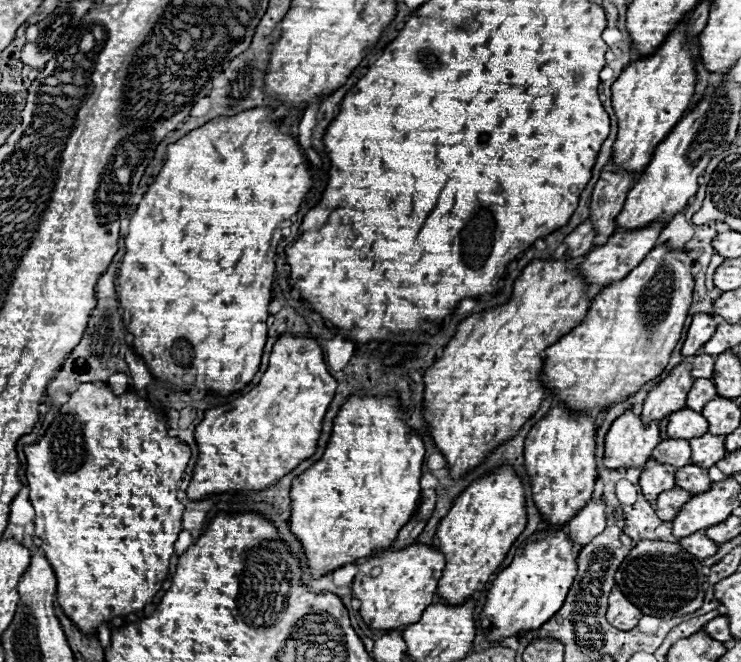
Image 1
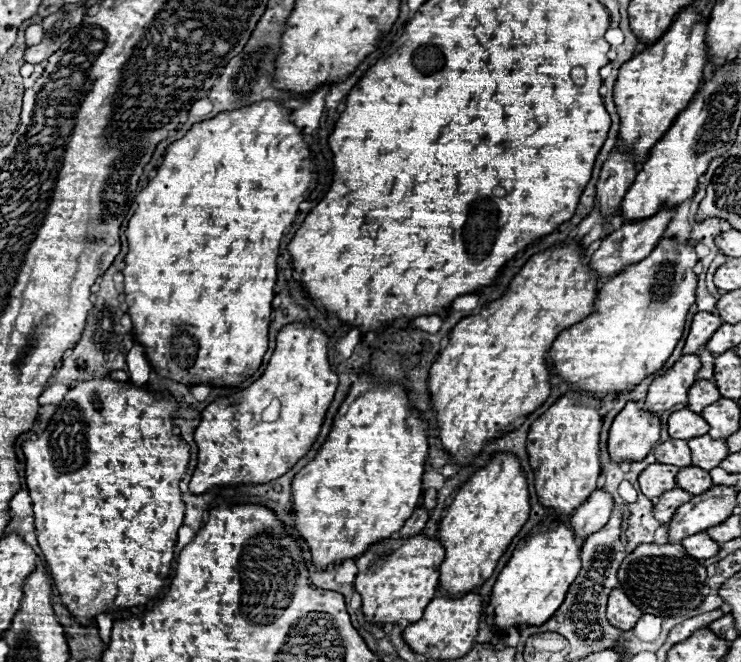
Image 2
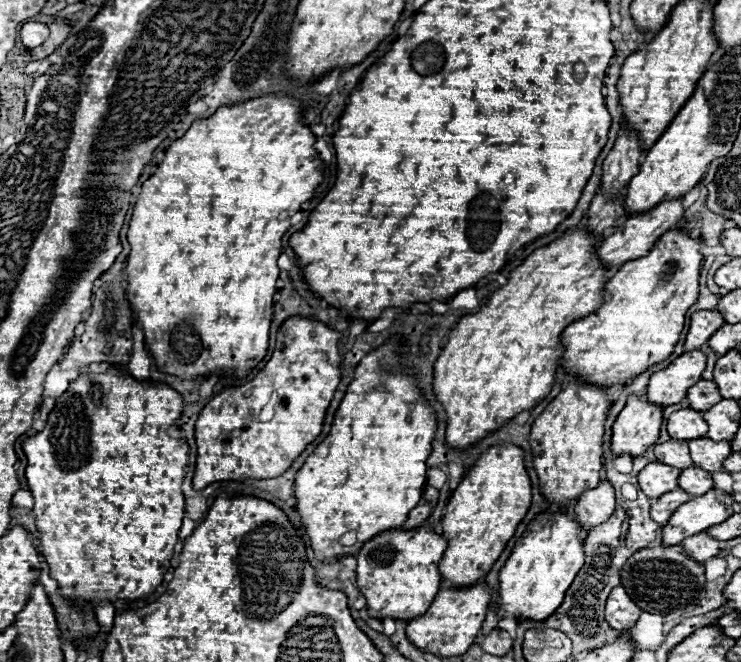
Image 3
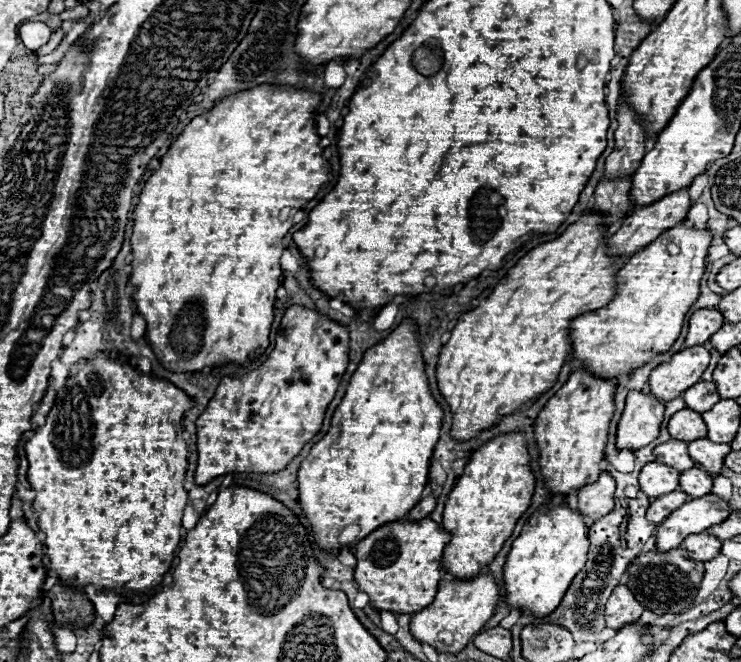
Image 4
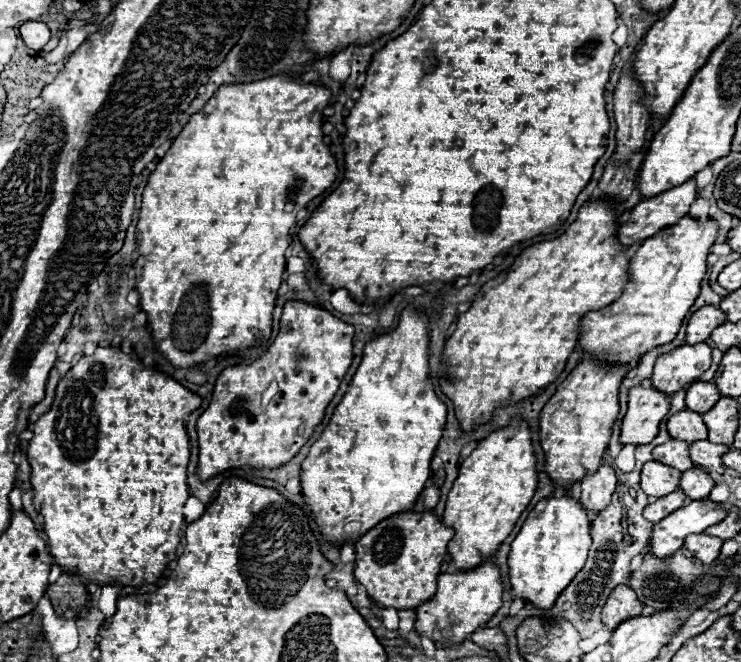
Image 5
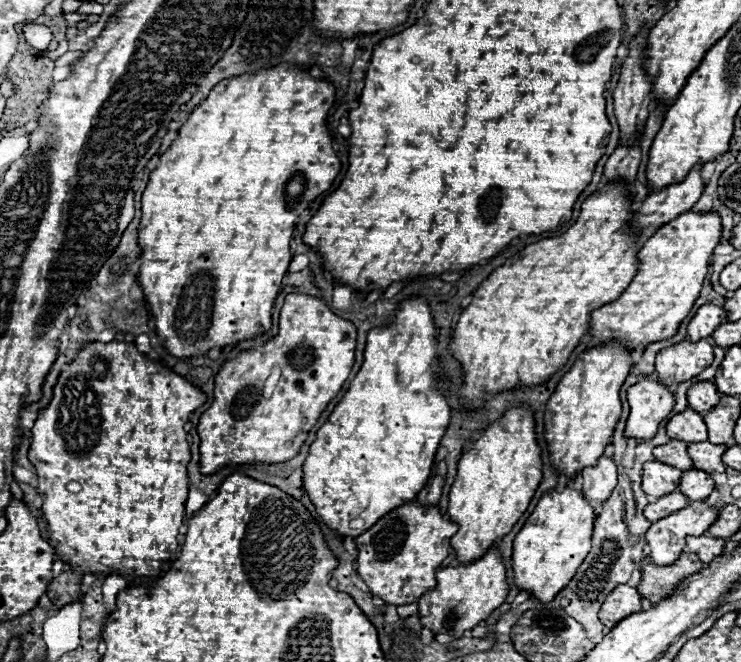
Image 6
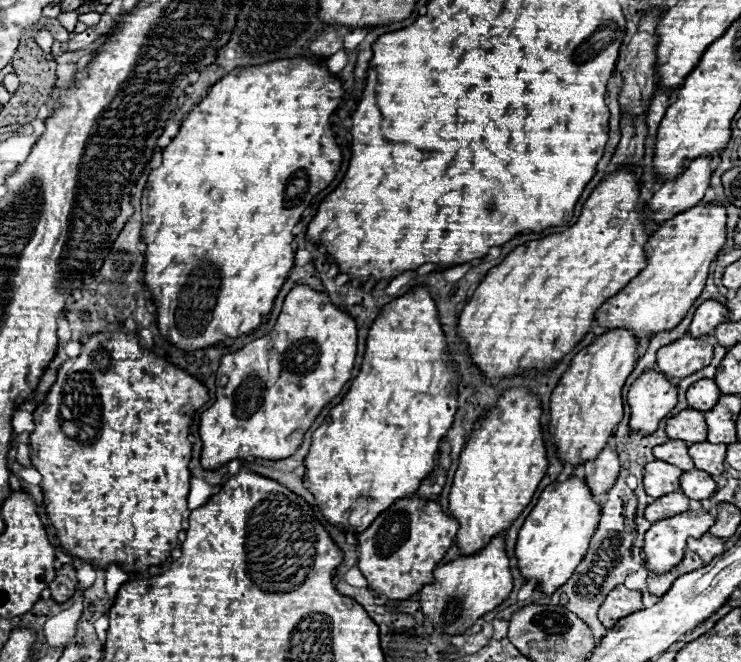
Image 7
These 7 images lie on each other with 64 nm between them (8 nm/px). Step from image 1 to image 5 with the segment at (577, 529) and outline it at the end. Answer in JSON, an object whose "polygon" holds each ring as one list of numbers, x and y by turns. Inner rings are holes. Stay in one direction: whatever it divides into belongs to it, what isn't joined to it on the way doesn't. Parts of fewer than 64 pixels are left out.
{"polygon":[[608,464,600,466,596,474,582,480,580,504,584,506,584,510,588,510,590,520,602,510,606,510,614,494,614,488,616,488,616,474,614,474,614,468]]}

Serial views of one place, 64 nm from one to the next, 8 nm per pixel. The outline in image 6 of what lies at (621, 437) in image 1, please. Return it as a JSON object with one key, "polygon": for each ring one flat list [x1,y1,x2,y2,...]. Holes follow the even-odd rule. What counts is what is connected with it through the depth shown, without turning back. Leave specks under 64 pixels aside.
{"polygon":[[652,374,628,388,628,404,630,414,626,420,624,438,646,442,656,436,658,424,672,412,674,396]]}

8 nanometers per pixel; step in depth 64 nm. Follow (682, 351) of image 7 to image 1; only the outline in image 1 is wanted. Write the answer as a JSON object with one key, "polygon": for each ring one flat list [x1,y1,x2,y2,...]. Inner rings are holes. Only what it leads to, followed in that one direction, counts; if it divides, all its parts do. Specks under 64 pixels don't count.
{"polygon":[[680,362,672,374,662,380,656,388,652,388,644,400,644,412,640,414,642,422,662,420,672,412,686,406,686,394,692,386,694,378,690,376,690,362]]}

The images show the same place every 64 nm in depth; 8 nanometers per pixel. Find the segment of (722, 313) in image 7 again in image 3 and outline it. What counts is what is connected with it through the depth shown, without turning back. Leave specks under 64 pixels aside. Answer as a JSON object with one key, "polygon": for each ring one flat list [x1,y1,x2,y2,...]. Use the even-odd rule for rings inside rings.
{"polygon":[[700,310,694,312,690,318,690,330,686,336,686,344,684,350,698,350,702,344,706,344,710,340,710,336,724,324,724,320,720,318,720,314,716,314,714,310]]}

